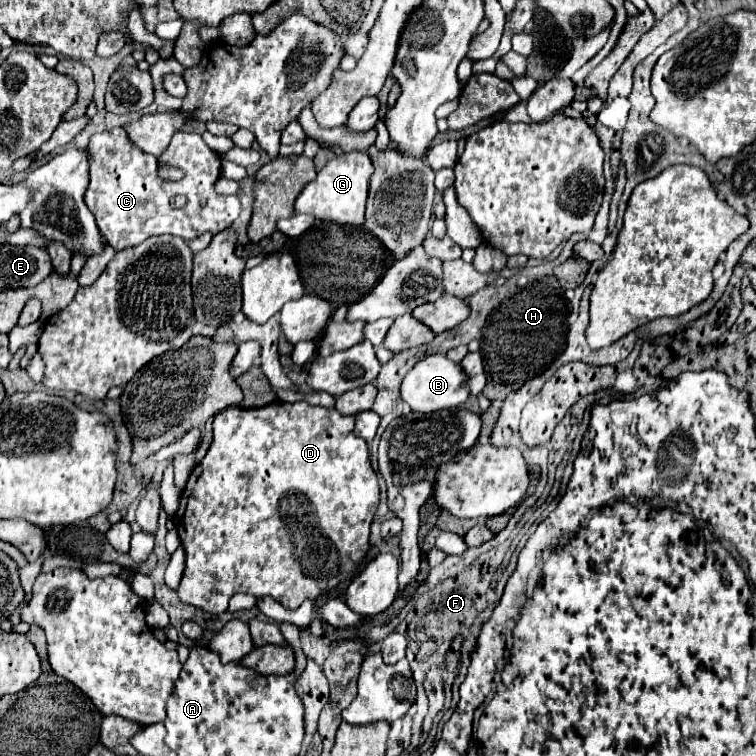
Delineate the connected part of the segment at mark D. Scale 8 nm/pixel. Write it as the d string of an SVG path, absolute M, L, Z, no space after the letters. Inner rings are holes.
M275 401L271 405L259 407L259 409L237 409L229 407L217 413L213 421L213 443L205 455L205 459L191 471L189 481L183 489L179 509L173 517L181 545L185 549L185 571L181 585L177 589L177 595L183 603L193 605L197 609L203 609L211 615L219 615L227 611L227 603L235 593L249 593L253 597L273 597L281 605L289 609L297 609L303 601L307 599L317 599L319 595L335 589L341 581L347 581L353 577L357 565L369 551L369 533L371 533L371 523L373 515L377 511L379 503L379 483L377 475L371 467L369 461L369 451L367 443L353 433L355 429L355 417L353 415L341 415L335 409L325 409L325 407L313 407L307 401L297 401L297 403L283 403ZM319 513L319 519L295 519L295 517L313 517Z

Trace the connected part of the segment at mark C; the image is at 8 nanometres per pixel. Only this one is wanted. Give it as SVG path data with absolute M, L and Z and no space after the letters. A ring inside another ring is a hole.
M123 127L93 135L87 149L89 187L85 191L85 205L95 215L101 235L116 251L165 233L183 237L185 241L197 239L203 233L215 235L227 229L241 211L237 197L215 193L215 183L221 175L221 155L211 151L197 133L175 133L161 157L143 153L127 139ZM159 161L179 167L185 177L177 183L161 181L157 177ZM201 201L205 201L203 207ZM179 202L183 202L183 206L177 207Z

